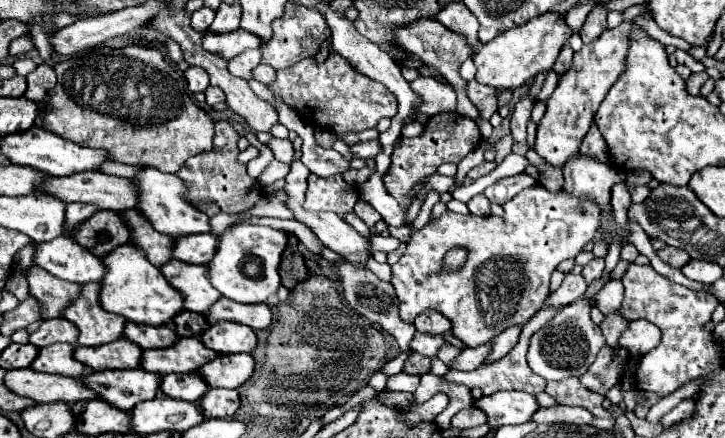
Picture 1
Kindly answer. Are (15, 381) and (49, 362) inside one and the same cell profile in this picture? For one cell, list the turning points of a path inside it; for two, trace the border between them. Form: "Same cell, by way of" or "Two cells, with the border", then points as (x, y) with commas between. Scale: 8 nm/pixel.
Two cells, with the border (30, 367), (32, 370), (35, 370), (36, 372), (45, 372), (46, 374), (59, 374), (60, 376), (67, 376), (70, 378), (79, 378)

